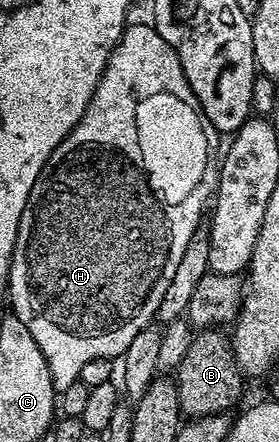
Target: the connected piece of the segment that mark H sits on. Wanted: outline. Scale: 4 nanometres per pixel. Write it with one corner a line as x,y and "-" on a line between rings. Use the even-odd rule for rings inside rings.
132,23
127,26
123,37
120,38
116,49
112,53
112,59
108,62
107,69
104,70
102,87
97,89
92,96
92,104
84,112
84,120
72,129
68,138
60,144
59,157
51,170
52,178
48,181
48,190
44,193
44,202
40,205
40,210
36,213
36,226
32,229
32,242
28,245
28,277
37,285
37,289
32,293
32,321
30,328
40,344
40,349
44,352
44,358
48,360
48,366
52,372
52,380
57,386
77,384
81,380
80,372
86,363
99,357
109,357
113,359
123,358
126,352
136,342
137,335
144,329
153,324
152,316
159,309
162,309
162,302
165,300
168,286
174,279
174,271
182,263
182,255
188,249
188,244
197,236
196,224
200,221
200,201
192,197
196,193
196,188
200,185
200,180
204,177
204,172
208,169
208,133
206,128
206,118
200,108
199,101
196,100
196,92
190,87
190,83
184,74
184,67
180,61
168,61
160,59
156,65
156,71
146,69
142,65
142,81
140,81
140,57
172,57
176,50
166,39
157,31
155,24
152,23
-
170,79
178,79
174,83
180,83
186,87
188,93
174,93
182,89
174,89
170,85

